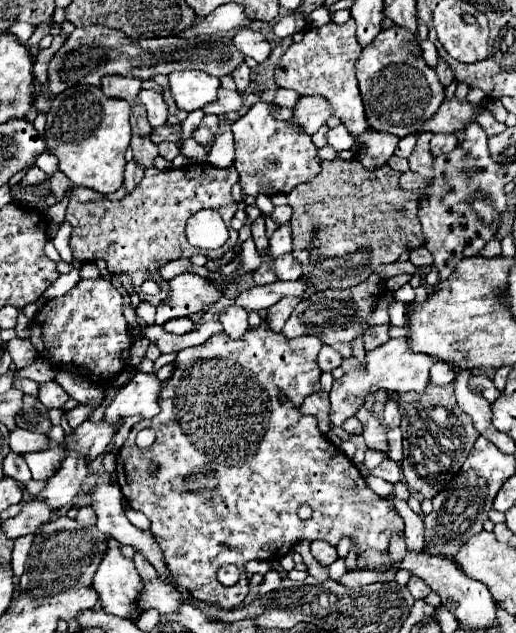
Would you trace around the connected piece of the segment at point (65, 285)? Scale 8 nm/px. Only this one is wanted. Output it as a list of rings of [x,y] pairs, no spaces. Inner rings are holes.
[[[73,269],[71,273],[61,275],[55,283],[51,283],[51,285],[47,287],[47,291],[45,291],[43,297],[45,297],[45,299],[55,299],[55,297],[59,297],[59,295],[65,295],[77,281],[79,281],[79,271]]]

